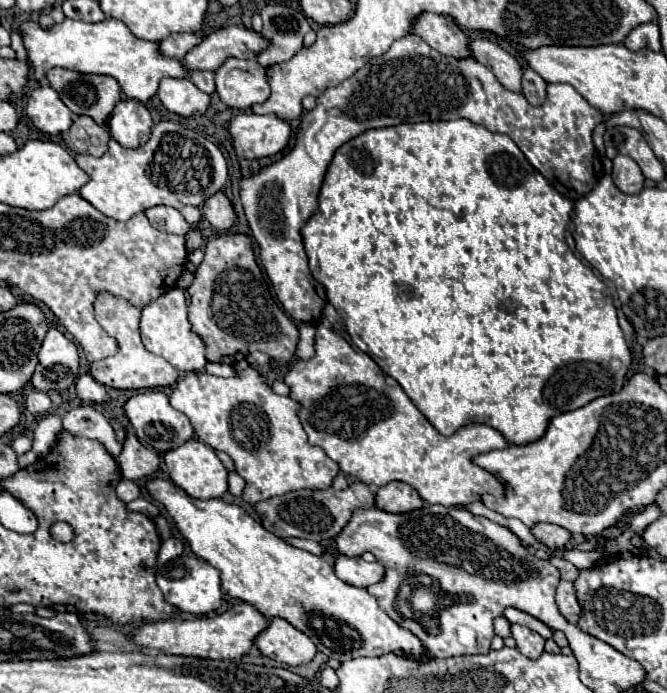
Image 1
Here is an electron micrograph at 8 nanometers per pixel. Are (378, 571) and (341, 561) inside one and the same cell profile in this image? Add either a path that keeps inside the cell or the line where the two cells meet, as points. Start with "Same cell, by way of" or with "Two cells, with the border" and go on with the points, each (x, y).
Same cell, by way of (357, 579)

